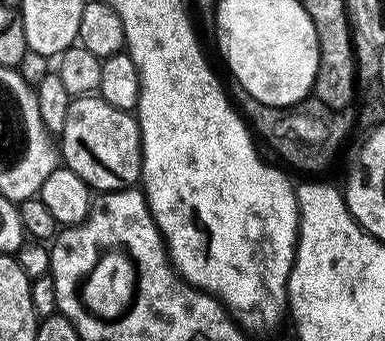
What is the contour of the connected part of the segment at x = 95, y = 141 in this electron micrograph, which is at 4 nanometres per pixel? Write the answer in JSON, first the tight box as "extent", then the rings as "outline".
{"extent":[59,94,141,193],"outline":[[[97,94],[92,96],[78,96],[70,99],[69,109],[67,110],[67,122],[63,122],[63,130],[59,133],[59,156],[63,161],[64,167],[69,168],[75,174],[79,174],[79,178],[83,178],[83,182],[89,185],[90,189],[96,190],[98,193],[118,192],[120,188],[136,185],[141,178],[141,130],[137,123],[136,115],[111,106]]]}

